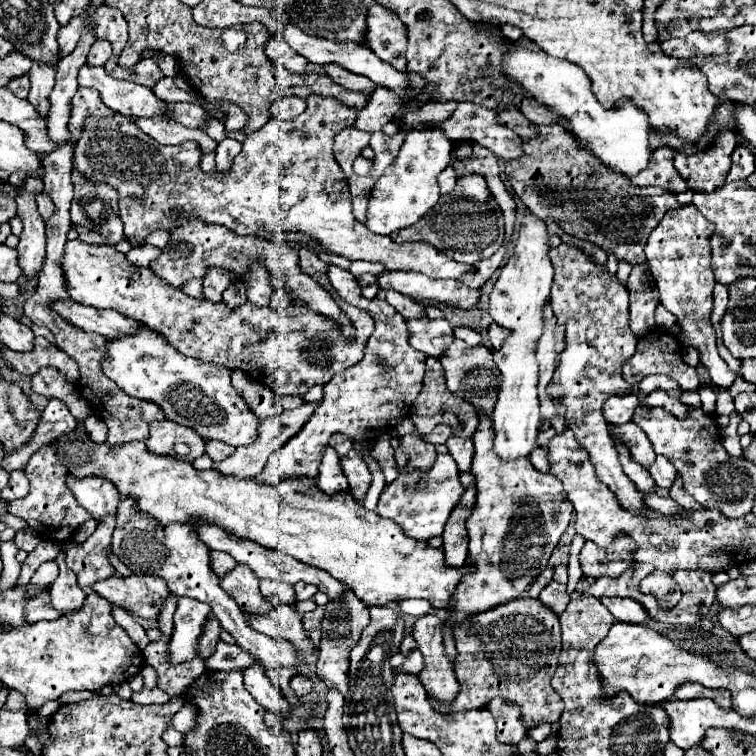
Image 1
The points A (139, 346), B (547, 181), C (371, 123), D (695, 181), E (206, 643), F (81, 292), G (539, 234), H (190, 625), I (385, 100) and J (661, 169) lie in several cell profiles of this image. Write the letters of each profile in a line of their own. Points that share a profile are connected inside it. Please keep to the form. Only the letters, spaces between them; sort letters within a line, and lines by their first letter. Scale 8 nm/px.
A
B
C I
D
E
F
G
H
J

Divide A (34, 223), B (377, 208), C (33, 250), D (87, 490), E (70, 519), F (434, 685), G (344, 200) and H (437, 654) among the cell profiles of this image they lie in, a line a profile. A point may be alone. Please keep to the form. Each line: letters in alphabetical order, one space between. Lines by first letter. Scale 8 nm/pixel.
A C
B
D
E
F H
G

